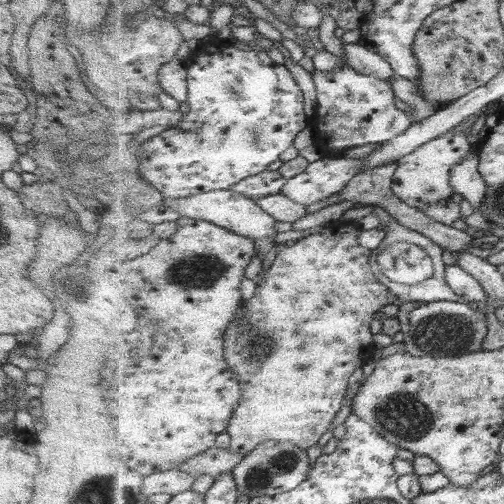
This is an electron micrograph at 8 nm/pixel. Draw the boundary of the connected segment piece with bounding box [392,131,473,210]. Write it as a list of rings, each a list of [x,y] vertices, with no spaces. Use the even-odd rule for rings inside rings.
[[[465,131],[448,132],[401,158],[398,161],[400,165],[392,182],[394,193],[401,200],[419,210],[426,209],[426,206],[434,205],[444,198],[449,198],[454,193],[453,183],[450,182],[453,168],[459,162],[465,160],[469,156],[471,148],[473,148],[469,144],[467,136],[468,134]]]

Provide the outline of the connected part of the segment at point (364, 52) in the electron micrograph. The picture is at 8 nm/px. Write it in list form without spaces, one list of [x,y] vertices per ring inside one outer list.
[[[343,44],[343,55],[347,65],[361,74],[370,75],[375,78],[391,82],[391,78],[395,78],[395,70],[391,67],[390,62],[379,55],[378,52],[371,52],[361,44]]]

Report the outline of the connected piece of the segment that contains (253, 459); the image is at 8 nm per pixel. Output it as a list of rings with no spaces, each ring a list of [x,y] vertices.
[[[263,441],[232,470],[239,491],[251,500],[261,496],[276,496],[299,487],[311,470],[311,460],[304,448],[292,442]]]

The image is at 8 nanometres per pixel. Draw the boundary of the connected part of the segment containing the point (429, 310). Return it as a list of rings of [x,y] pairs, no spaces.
[[[438,300],[415,307],[407,316],[410,330],[403,338],[403,348],[409,354],[441,358],[483,350],[483,340],[489,330],[489,320],[484,310],[469,304]]]

